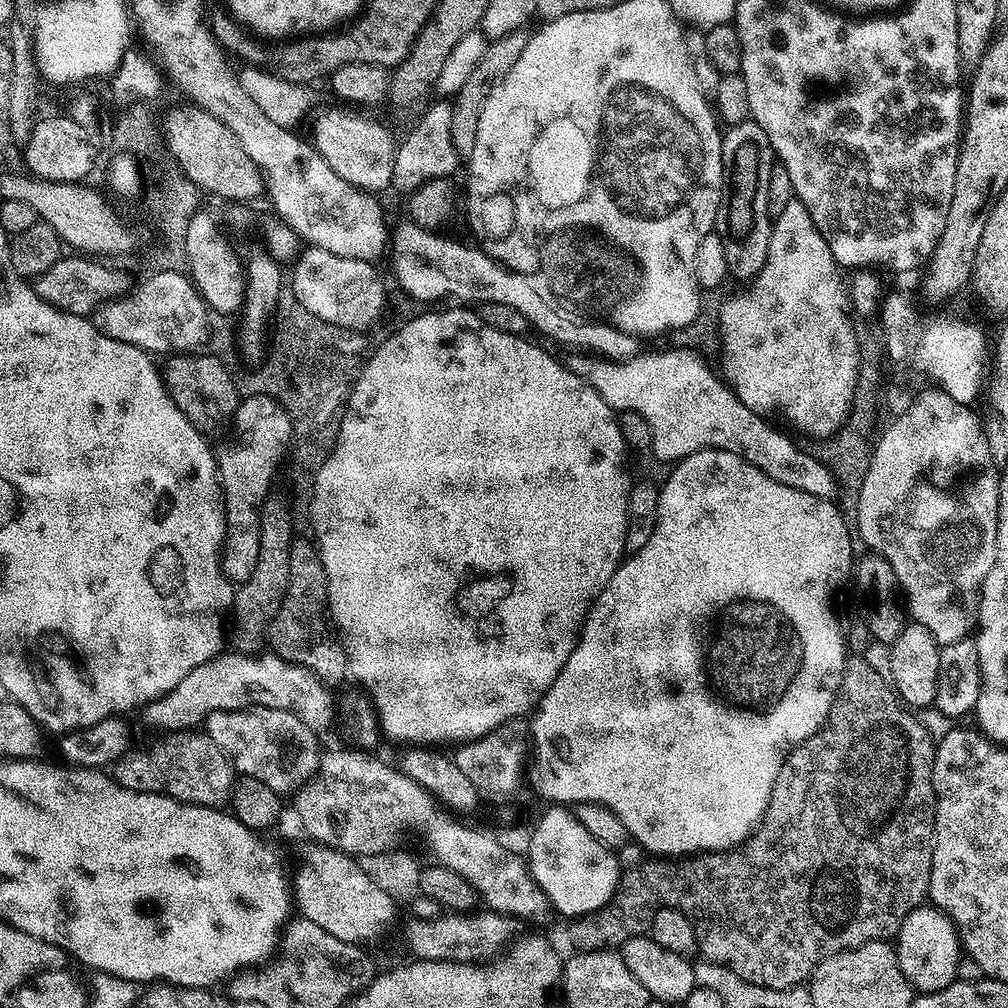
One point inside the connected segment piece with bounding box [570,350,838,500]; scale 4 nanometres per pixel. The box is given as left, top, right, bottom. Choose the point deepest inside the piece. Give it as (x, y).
(689, 409)

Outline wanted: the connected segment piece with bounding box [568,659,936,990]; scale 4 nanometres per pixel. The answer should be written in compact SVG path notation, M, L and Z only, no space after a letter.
M864 660L847 661L844 669L844 680L840 684L840 693L836 701L828 709L828 718L823 726L809 740L803 740L797 748L783 759L776 771L772 793L768 796L768 809L764 811L763 820L757 824L756 831L748 837L739 848L729 848L726 852L705 852L691 858L667 863L640 864L623 873L620 883L616 885L616 893L598 910L585 916L575 917L568 928L568 940L576 952L607 952L619 949L630 938L645 935L652 927L652 920L659 908L675 910L683 916L691 935L696 937L696 948L699 955L706 960L726 966L751 984L767 988L791 990L795 984L809 979L816 967L826 958L838 954L844 948L858 945L862 940L875 937L878 940L891 941L899 932L906 914L921 907L928 896L930 886L930 870L932 869L932 841L936 835L936 795L932 771L936 757L936 744L928 737L928 732L911 716L913 713L902 703L886 679L885 673L875 672Z

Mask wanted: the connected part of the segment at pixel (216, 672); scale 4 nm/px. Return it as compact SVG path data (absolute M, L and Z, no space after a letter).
M224 650L210 662L202 662L202 666L190 670L190 674L186 674L186 678L182 678L182 682L178 682L174 690L144 705L142 715L146 727L157 728L157 733L167 734L199 729L212 712L233 712L239 708L273 708L292 712L298 718L302 718L306 726L323 730L332 720L332 696L328 692L331 692L329 685L322 683L310 670L286 662L280 656L275 654L247 656L235 650Z

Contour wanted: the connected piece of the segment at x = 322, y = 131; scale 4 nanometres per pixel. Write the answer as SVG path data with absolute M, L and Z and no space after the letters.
M332 108L313 122L310 140L318 154L330 162L330 170L334 170L338 178L346 178L346 182L356 188L373 194L379 194L384 187L387 189L391 185L397 141L392 140L386 125L368 116L355 116L352 112Z

